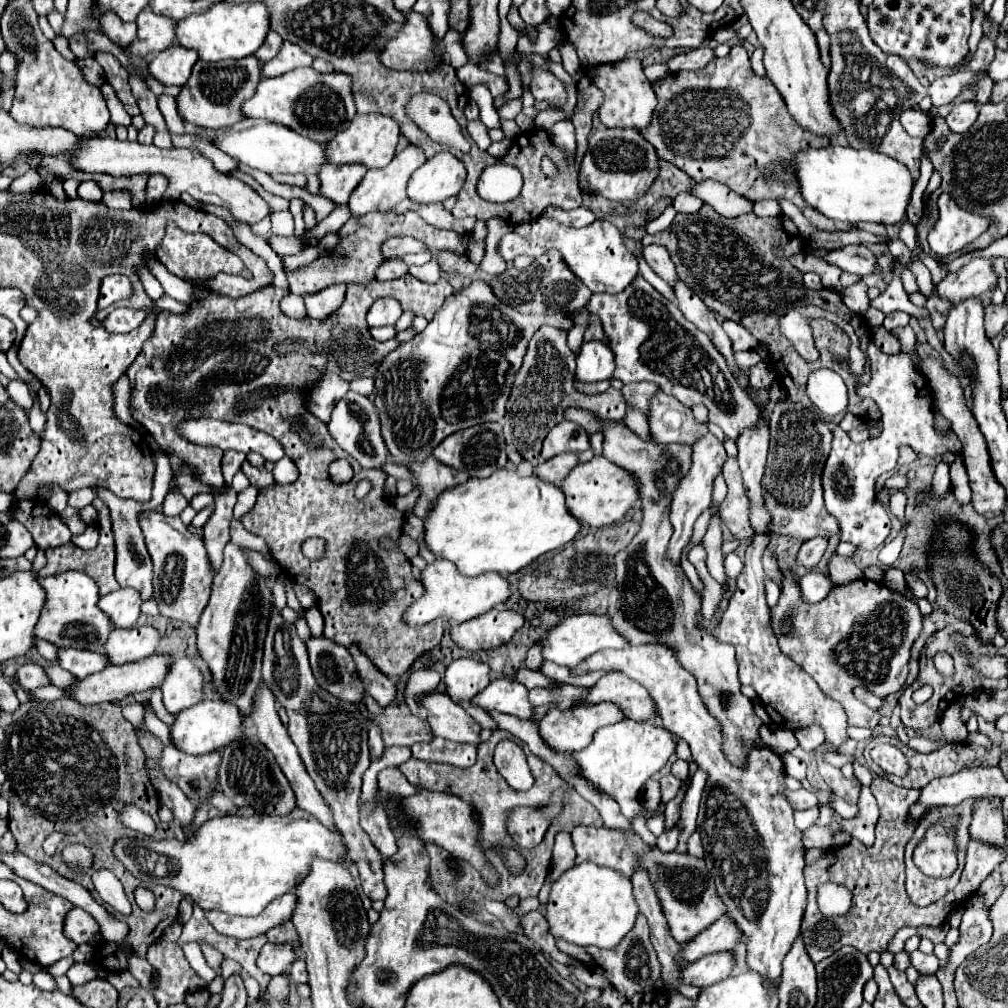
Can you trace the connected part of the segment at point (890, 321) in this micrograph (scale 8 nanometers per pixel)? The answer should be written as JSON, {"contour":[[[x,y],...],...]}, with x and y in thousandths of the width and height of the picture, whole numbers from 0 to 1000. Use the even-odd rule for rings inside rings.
{"contour":[[[888,309],[888,313],[886,311],[882,311],[880,314],[878,314],[878,318],[876,318],[876,324],[878,326],[890,326],[890,324],[898,324],[898,322],[902,322],[902,316],[904,316],[904,313],[900,313],[900,311],[896,311],[894,309],[894,313],[890,313],[890,309]]]}

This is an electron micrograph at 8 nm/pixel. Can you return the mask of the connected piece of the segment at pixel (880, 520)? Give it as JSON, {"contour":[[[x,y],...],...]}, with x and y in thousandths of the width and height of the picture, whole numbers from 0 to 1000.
{"contour":[[[862,340],[860,350],[862,350],[862,358],[864,358],[866,376],[860,382],[851,381],[849,389],[854,395],[864,394],[864,396],[869,398],[876,411],[874,419],[878,419],[878,424],[876,424],[876,430],[870,436],[860,436],[858,439],[846,439],[836,426],[828,424],[826,426],[826,445],[824,445],[824,451],[822,451],[820,459],[818,459],[818,465],[816,465],[816,485],[818,485],[818,503],[832,517],[834,537],[840,537],[840,539],[848,541],[850,545],[864,547],[864,545],[870,545],[880,535],[882,525],[884,525],[884,515],[882,515],[880,507],[874,501],[870,503],[870,497],[868,497],[868,477],[870,477],[872,471],[876,471],[880,467],[886,467],[890,463],[892,443],[894,441],[902,441],[910,449],[918,449],[918,451],[930,453],[930,451],[936,451],[938,447],[941,447],[941,449],[951,447],[953,445],[953,439],[951,439],[949,432],[943,430],[941,434],[934,434],[926,426],[926,410],[924,410],[924,404],[920,400],[920,394],[916,394],[916,388],[912,386],[916,382],[920,386],[920,378],[906,364],[906,356],[902,352],[898,352],[898,350],[880,352],[874,346],[870,346],[866,340]]]}

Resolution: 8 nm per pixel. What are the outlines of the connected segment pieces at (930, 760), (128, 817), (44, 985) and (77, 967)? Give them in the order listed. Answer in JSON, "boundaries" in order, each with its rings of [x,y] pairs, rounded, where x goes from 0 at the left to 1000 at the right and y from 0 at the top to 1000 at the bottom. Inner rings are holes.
{"boundaries":[[[[955,737],[955,739],[938,739],[932,745],[926,747],[910,747],[905,743],[905,749],[898,749],[902,756],[902,769],[890,779],[896,781],[914,781],[920,779],[928,771],[945,769],[959,761],[961,755],[967,753],[967,747]],[[906,773],[906,777],[902,777]]],[[[126,801],[126,803],[122,803],[122,807],[118,809],[118,814],[126,822],[132,822],[132,824],[136,824],[140,828],[150,830],[154,826],[154,814],[150,813],[148,807],[144,807],[138,801]]],[[[39,963],[39,965],[33,967],[33,975],[35,975],[39,981],[47,981],[47,983],[53,983],[53,981],[55,981],[53,969],[47,967],[47,965],[43,965],[43,963]]],[[[74,955],[68,963],[66,963],[66,969],[72,977],[82,977],[86,973],[90,973],[94,969],[94,963],[90,961],[88,955]]]]}

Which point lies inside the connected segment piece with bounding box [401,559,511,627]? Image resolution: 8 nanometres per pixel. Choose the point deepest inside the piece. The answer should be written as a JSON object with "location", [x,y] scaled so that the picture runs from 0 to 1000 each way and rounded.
{"location":[444,590]}

